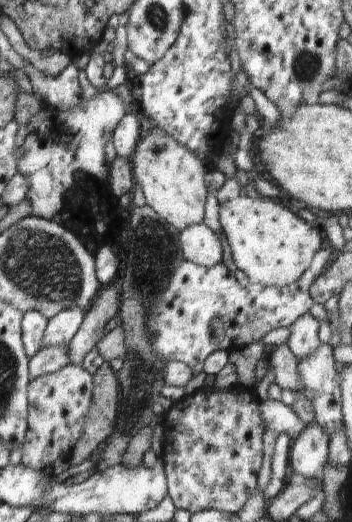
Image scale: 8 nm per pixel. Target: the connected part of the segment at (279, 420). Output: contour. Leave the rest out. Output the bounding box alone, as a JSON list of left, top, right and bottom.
[259,397,307,440]

